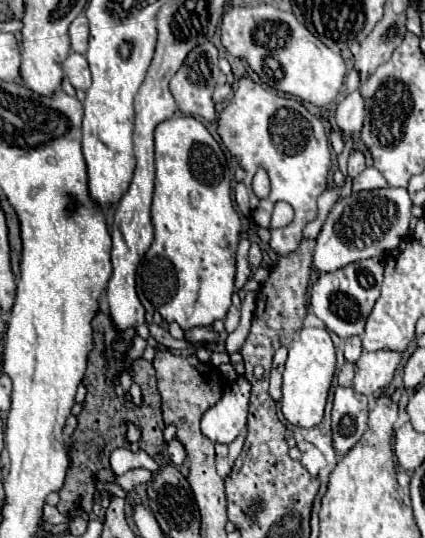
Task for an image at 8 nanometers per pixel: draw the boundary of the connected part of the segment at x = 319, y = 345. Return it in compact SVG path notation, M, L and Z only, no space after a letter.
M303 328L297 334L295 342L289 346L289 358L283 370L281 412L289 424L299 428L315 428L323 422L325 402L327 402L333 374L335 374L335 348L333 348L329 332L325 328Z

